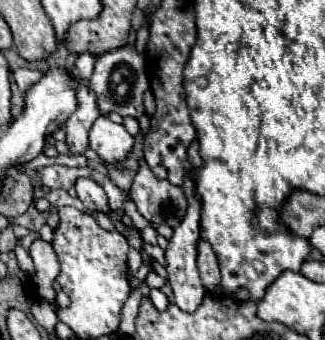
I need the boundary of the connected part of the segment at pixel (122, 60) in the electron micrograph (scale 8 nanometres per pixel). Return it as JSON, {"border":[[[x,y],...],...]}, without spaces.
{"border":[[[123,45],[115,51],[103,53],[95,65],[93,77],[89,81],[97,95],[97,107],[103,115],[119,113],[121,117],[141,117],[143,115],[143,93],[149,87],[145,73],[145,59],[135,51],[135,47]]]}

